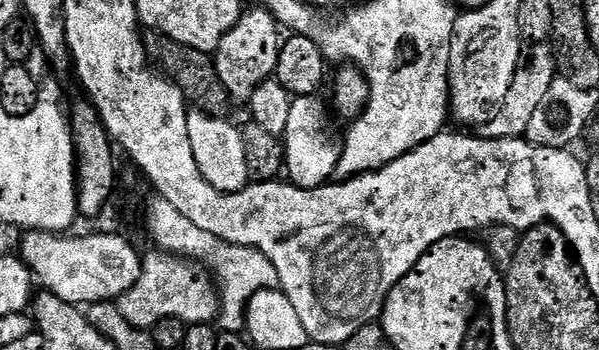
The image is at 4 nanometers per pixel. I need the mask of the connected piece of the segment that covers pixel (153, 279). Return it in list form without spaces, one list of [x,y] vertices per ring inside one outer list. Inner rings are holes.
[[[151,249],[143,255],[143,269],[137,285],[117,302],[125,321],[144,329],[156,327],[166,319],[180,319],[188,325],[214,324],[221,311],[221,296],[212,276],[198,262],[162,249]]]

